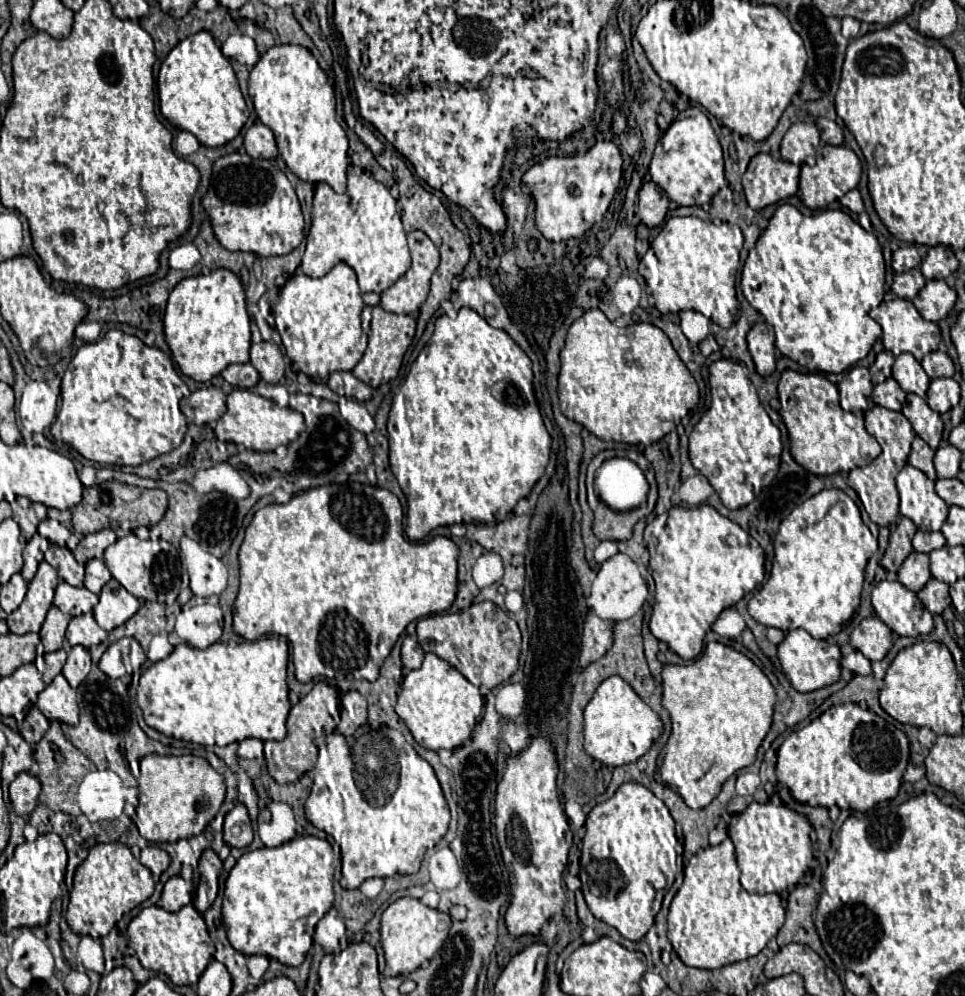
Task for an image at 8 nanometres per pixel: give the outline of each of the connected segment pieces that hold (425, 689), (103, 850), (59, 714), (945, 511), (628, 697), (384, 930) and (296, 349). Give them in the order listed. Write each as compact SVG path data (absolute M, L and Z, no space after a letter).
M427 653L423 665L409 671L403 679L395 711L421 747L431 751L455 749L471 737L473 727L481 719L483 695L447 661L439 659L435 653Z
M119 841L99 843L75 871L75 883L69 895L65 919L77 935L89 935L94 939L105 937L125 913L151 897L153 887L155 881L149 869L133 857L127 845Z
M57 675L41 693L37 701L39 711L49 721L61 721L67 725L77 725L77 699L71 685L65 681L63 675Z
M905 465L899 475L897 475L897 489L899 489L899 497L901 497L901 515L909 517L919 529L925 529L923 521L929 521L929 529L931 531L939 531L943 521L949 515L949 505L935 493L935 481L931 481L923 471Z
M621 677L605 679L585 707L585 751L603 765L627 765L645 755L653 741L663 733L659 715Z
M401 897L393 901L381 915L381 945L385 951L387 969L383 971L385 977L407 977L413 973L423 961L431 959L447 939L451 929L451 917L425 907L419 899Z
M337 263L327 275L313 279L305 273L295 273L283 287L279 301L272 309L275 329L283 339L287 357L311 377L327 379L335 371L351 371L365 353L367 339L361 327L363 302L366 306L379 304L380 295L361 295L355 271L347 263Z

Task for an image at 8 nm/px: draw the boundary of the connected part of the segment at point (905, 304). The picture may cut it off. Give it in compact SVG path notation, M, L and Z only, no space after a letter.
M891 299L891 301L885 301L881 303L877 309L871 309L869 313L883 329L883 345L885 349L889 349L893 355L901 355L901 353L911 353L917 361L921 361L927 353L931 351L937 351L939 343L941 343L941 331L935 323L931 321L925 321L915 305L907 299Z

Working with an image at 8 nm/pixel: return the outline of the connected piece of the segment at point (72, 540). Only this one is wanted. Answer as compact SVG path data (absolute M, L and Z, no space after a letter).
M45 519L39 523L39 535L45 537L47 541L51 543L57 543L59 547L69 547L71 551L77 547L79 539L65 527L61 525L59 521L55 519Z

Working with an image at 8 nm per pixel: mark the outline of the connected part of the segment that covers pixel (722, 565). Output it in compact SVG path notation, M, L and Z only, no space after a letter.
M703 503L699 507L673 507L649 523L643 534L649 549L649 569L655 579L655 605L649 621L651 633L669 645L679 657L695 659L703 649L703 639L713 621L725 607L733 607L765 579L765 551L737 523L719 515L717 509Z

